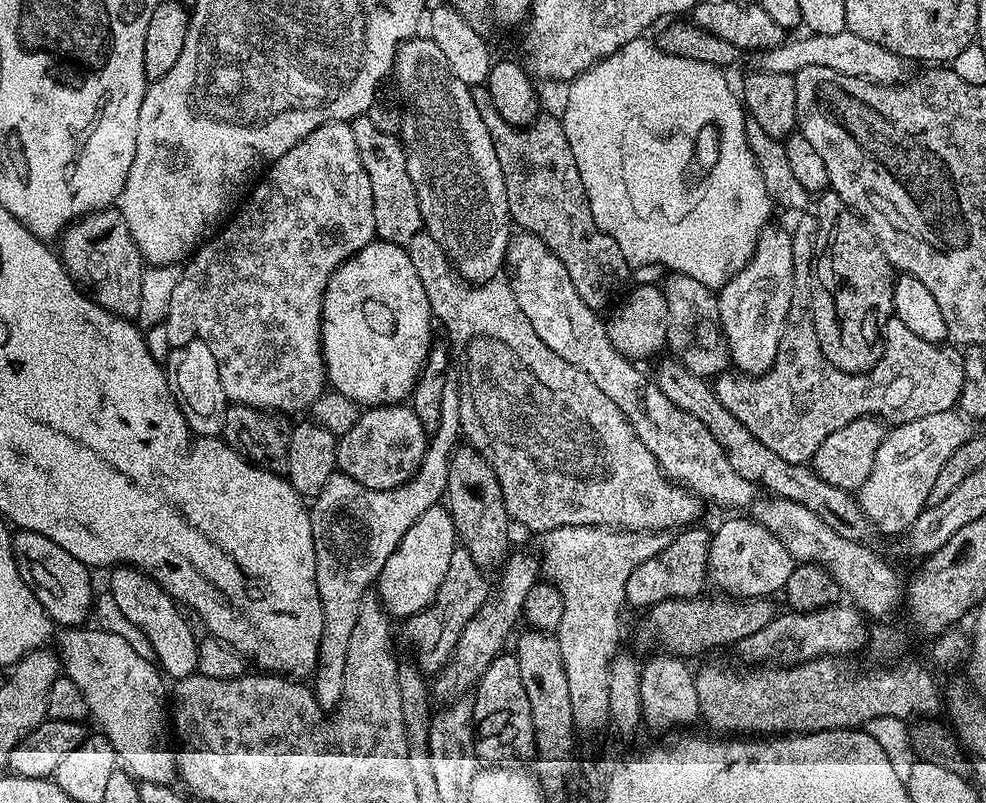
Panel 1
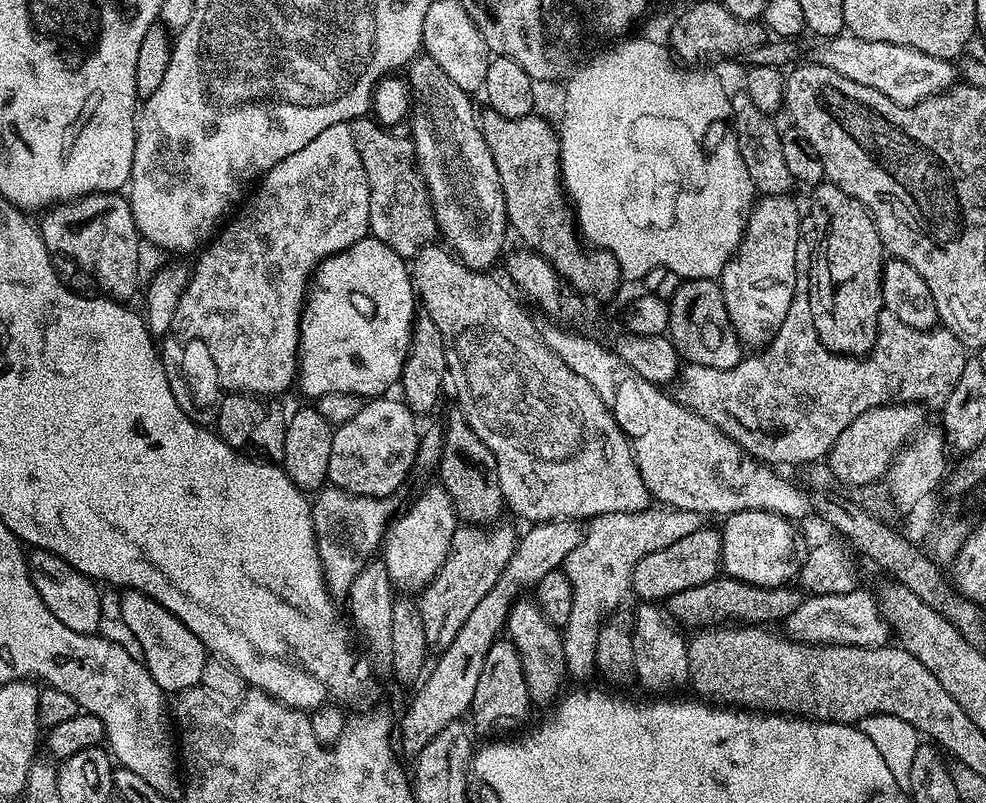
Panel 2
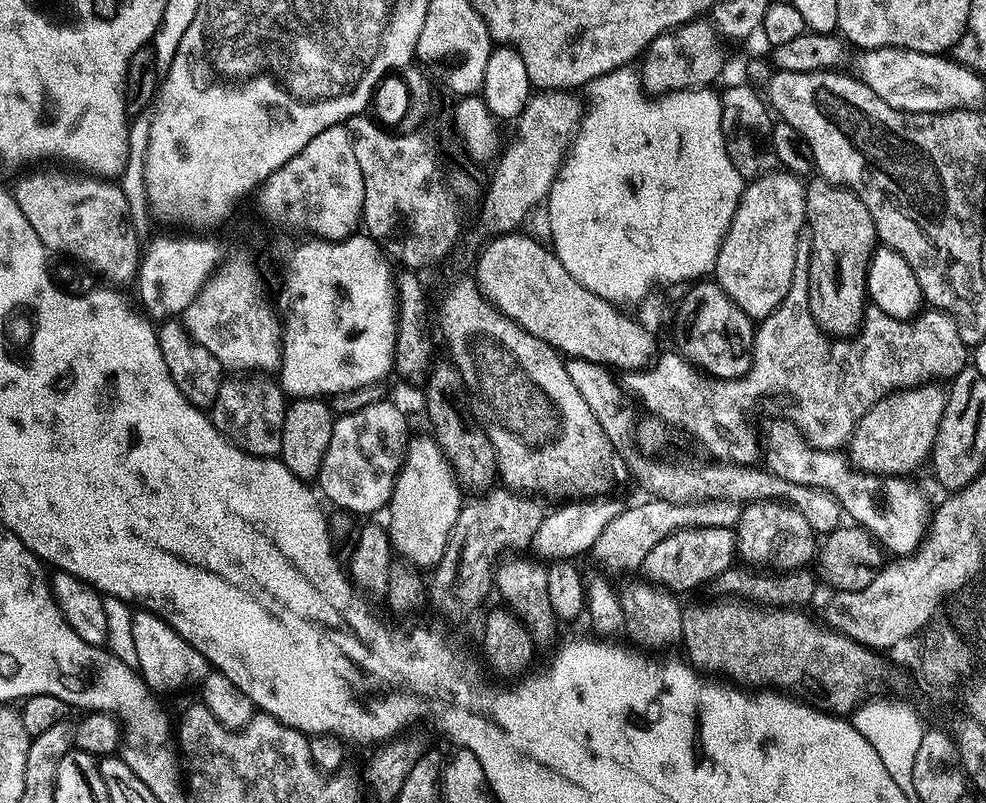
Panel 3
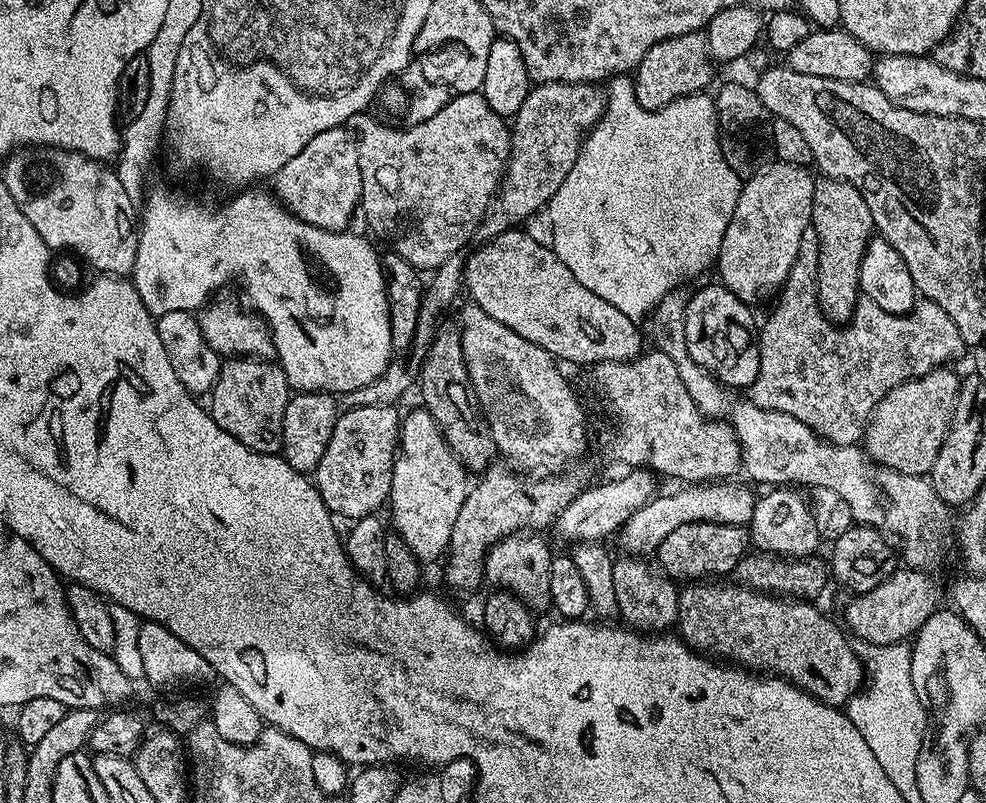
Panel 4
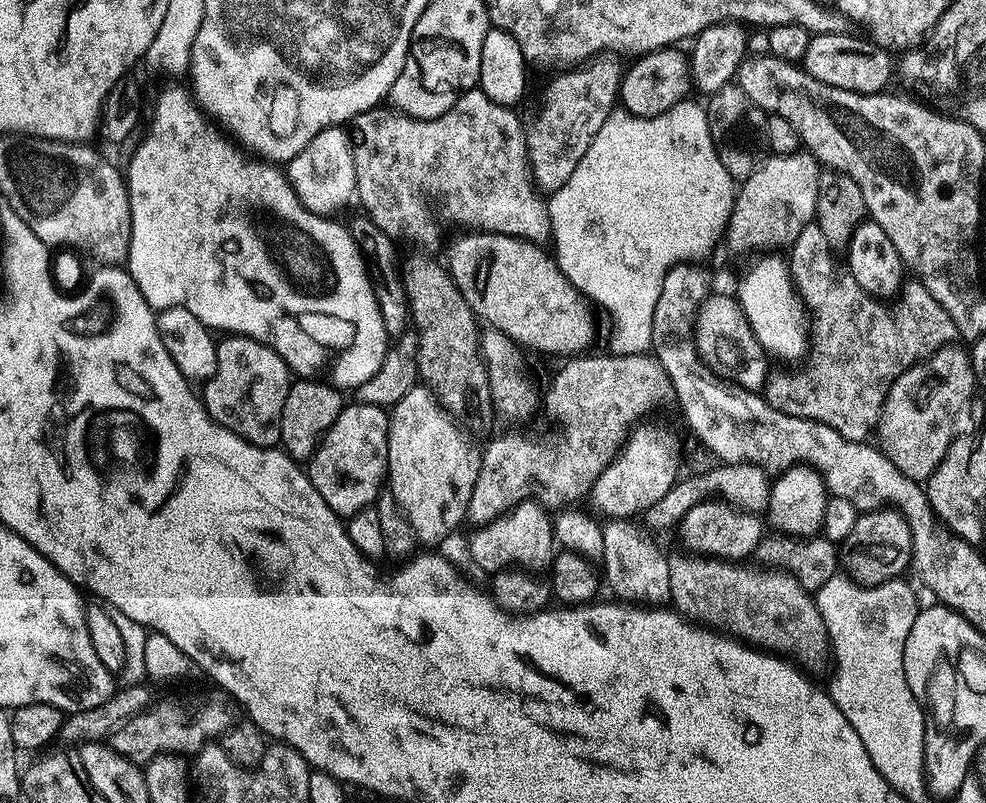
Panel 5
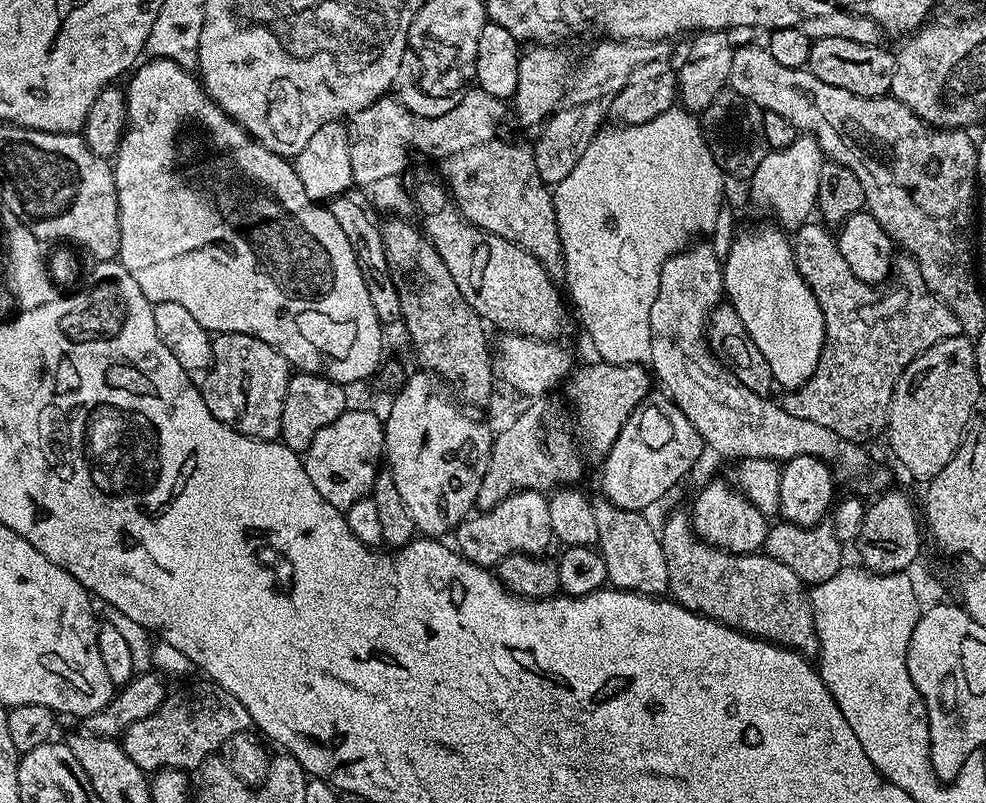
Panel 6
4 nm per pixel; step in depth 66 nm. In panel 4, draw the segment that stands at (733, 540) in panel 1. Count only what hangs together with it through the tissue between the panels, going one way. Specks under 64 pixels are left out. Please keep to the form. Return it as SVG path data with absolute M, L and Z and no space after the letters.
M776 486L766 491L765 496L761 495L756 501L752 517L746 525L746 531L750 537L750 544L753 549L761 552L771 552L774 556L787 556L789 558L808 558L819 544L822 544L822 537L812 516L812 509L809 501L799 496L799 491L788 486Z

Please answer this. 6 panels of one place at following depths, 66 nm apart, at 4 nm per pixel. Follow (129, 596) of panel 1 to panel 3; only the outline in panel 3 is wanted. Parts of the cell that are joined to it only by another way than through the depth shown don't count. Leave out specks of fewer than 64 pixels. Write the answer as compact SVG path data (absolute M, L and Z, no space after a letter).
M136 610L131 613L132 618L132 646L131 655L136 655L134 659L135 667L138 669L141 678L148 684L149 688L157 694L163 692L180 692L183 688L195 689L206 678L206 674L210 671L210 665L207 658L194 650L194 646L190 646L190 642L186 642L186 638L182 638L182 634L178 634L161 616L155 616L154 613L147 610Z

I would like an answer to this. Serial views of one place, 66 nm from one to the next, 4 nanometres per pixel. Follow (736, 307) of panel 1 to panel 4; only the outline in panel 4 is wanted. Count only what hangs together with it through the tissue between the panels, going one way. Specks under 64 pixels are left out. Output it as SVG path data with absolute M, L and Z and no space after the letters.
M772 162L763 170L757 172L755 176L747 177L743 181L740 193L738 194L738 206L734 206L734 214L730 218L730 226L726 226L726 234L722 238L720 255L717 256L715 263L715 267L717 269L720 268L720 276L718 276L719 283L723 284L725 288L729 288L743 304L756 306L759 300L764 300L767 296L775 297L788 280L790 266L794 266L794 258L798 258L798 246L802 246L802 234L806 234L806 230L812 223L812 194L816 180L810 173L811 171L808 168L799 168L796 164Z

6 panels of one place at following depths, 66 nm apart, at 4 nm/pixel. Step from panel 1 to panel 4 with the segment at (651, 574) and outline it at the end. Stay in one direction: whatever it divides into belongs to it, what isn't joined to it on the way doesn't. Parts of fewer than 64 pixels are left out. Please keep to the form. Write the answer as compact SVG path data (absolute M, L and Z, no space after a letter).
M690 522L678 526L678 530L666 537L666 542L656 547L654 560L659 571L673 582L700 582L705 578L720 578L723 572L731 574L749 548L750 537L739 524Z

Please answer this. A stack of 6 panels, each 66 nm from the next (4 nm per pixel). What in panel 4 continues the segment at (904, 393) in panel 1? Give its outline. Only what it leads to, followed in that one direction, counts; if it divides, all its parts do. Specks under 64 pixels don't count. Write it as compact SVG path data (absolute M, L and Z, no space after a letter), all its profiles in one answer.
M809 227L806 230L806 234L802 234L802 246L798 246L798 258L794 258L794 266L790 266L788 280L778 293L778 299L775 301L775 303L777 302L776 309L769 314L768 321L764 324L764 329L759 329L760 369L758 370L758 376L754 378L754 382L750 387L750 399L753 404L758 405L760 408L781 412L789 421L806 422L806 426L813 428L822 439L828 440L831 444L856 444L863 437L864 425L872 417L872 411L876 409L878 402L882 402L882 398L887 392L894 390L894 386L898 386L902 382L917 380L922 374L932 372L936 368L951 365L953 363L951 360L958 359L964 351L966 352L966 345L962 334L958 334L958 326L952 321L950 314L946 314L946 310L942 310L942 306L938 306L932 300L921 299L905 316L899 316L898 314L890 314L886 310L882 310L882 306L874 306L874 302L861 299L852 312L851 320L843 326L834 326L832 321L826 319L824 313L820 311L816 298L817 266L818 238L813 228Z

